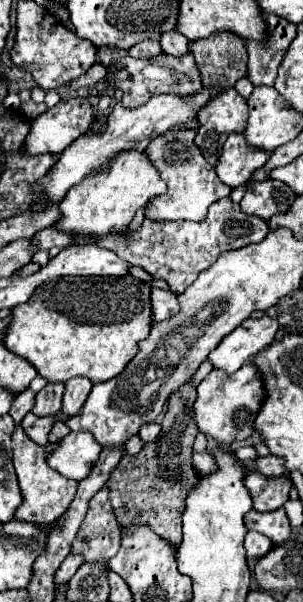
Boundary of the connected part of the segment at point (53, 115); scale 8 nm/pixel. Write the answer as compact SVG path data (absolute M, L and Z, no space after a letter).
M73 98L73 100L59 102L57 106L49 108L45 114L41 114L39 118L35 118L31 122L31 130L29 130L27 140L25 140L25 154L33 154L33 156L37 156L37 154L61 154L73 140L91 132L91 126L95 120L97 120L97 116L87 100Z

